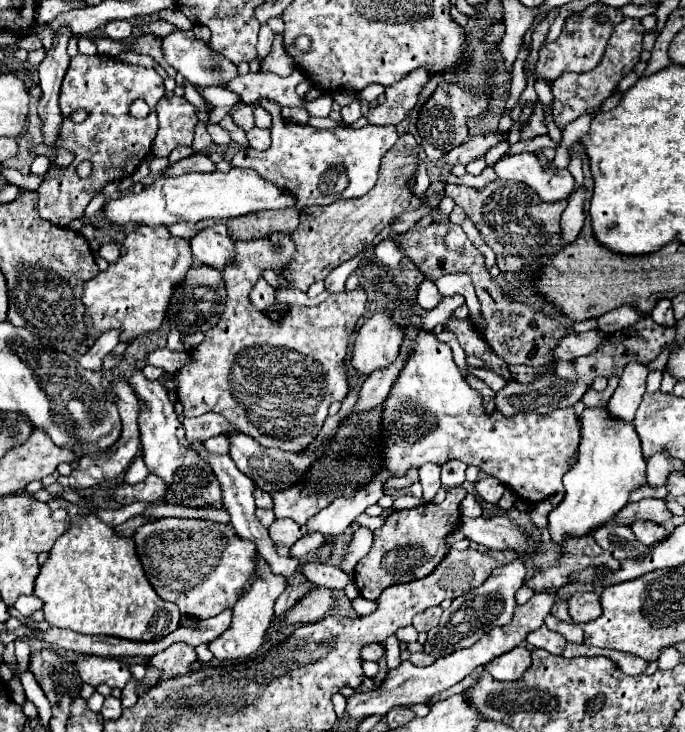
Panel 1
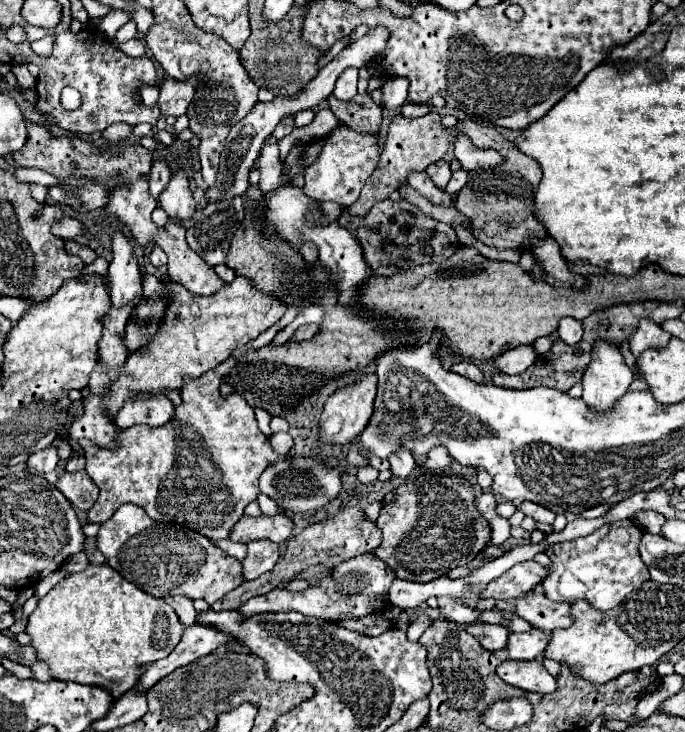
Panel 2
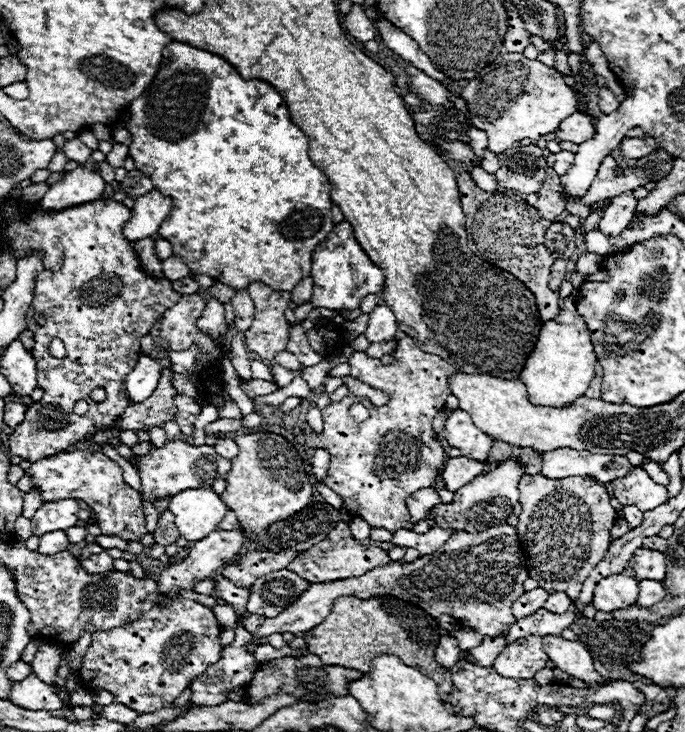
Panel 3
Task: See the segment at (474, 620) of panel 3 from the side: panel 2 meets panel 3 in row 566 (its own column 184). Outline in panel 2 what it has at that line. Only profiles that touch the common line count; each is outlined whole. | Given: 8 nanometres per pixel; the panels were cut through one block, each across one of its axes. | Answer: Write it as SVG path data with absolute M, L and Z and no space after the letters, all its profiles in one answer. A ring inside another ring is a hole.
M232 358L222 362L216 370L202 374L192 380L186 378L180 388L182 404L174 408L174 418L162 426L134 426L118 434L118 444L114 450L102 448L92 440L78 440L86 454L86 472L92 482L100 488L96 504L88 512L88 522L104 524L122 504L132 502L146 510L152 520L182 524L190 530L200 532L206 538L224 540L232 526L244 516L244 508L258 498L258 478L262 472L278 462L286 460L290 454L278 454L270 446L268 436L258 430L254 410L246 404L242 396L222 396L220 384L222 376L230 372Z

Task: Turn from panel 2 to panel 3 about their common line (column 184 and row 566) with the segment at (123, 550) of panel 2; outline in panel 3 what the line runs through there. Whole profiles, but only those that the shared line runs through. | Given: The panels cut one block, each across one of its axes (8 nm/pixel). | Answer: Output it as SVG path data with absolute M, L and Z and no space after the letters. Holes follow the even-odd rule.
M526 474L524 480L518 484L520 488L520 504L522 504L522 514L518 516L518 538L520 544L524 546L526 552L526 566L530 578L538 582L540 588L548 590L564 590L568 598L576 600L580 596L584 578L598 566L598 562L606 556L610 548L610 528L616 522L616 510L610 506L610 496L606 494L604 486L594 480L584 480L582 476L570 476L570 478L560 478L552 480L542 474Z

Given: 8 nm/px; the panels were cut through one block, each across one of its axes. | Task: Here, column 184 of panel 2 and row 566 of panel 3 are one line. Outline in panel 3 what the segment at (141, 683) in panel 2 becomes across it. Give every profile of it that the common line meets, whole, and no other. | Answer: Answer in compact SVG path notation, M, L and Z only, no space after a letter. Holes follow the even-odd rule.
M646 548L636 550L636 554L628 566L634 570L636 578L640 578L640 580L664 580L664 574L666 574L664 554L646 550Z

